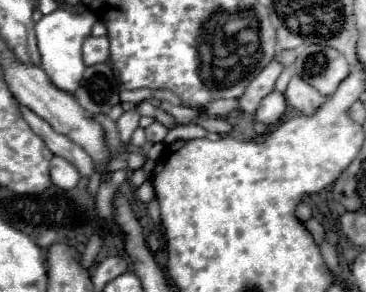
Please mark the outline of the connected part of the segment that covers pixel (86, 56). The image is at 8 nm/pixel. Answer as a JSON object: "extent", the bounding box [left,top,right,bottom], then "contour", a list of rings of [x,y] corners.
{"extent":[83,37,109,67],"contour":[[[87,37],[83,43],[83,61],[87,67],[109,61],[109,39],[107,37]]]}

